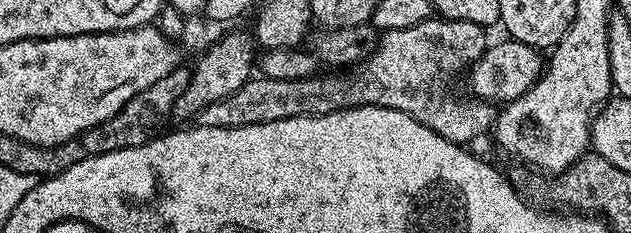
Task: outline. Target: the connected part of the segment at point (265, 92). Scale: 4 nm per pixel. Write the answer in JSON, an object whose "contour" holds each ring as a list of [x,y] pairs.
{"contour":[[[439,16],[414,24],[414,28],[385,30],[379,35],[372,54],[342,73],[324,72],[328,74],[294,80],[253,76],[238,88],[238,92],[234,92],[234,96],[226,96],[226,100],[202,108],[198,122],[210,128],[238,128],[246,124],[329,114],[348,110],[351,106],[385,106],[406,112],[425,128],[438,132],[442,140],[472,144],[468,142],[495,127],[497,111],[487,101],[459,102],[444,89],[484,54],[484,34],[483,26]]]}

